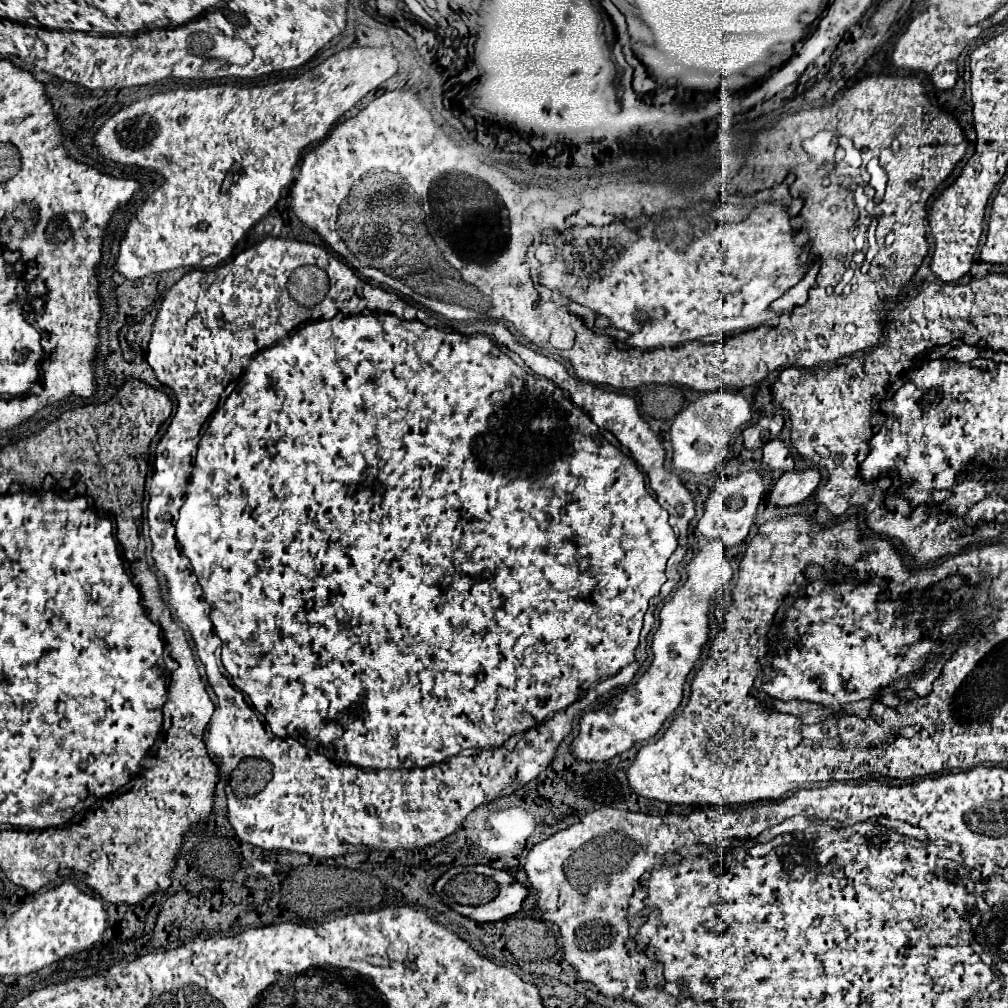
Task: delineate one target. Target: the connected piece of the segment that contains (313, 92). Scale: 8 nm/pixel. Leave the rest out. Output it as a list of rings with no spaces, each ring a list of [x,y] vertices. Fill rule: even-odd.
[[[388,46],[346,48],[292,80],[249,86],[252,88],[244,88],[242,84],[209,84],[190,90],[178,88],[152,94],[120,108],[102,124],[92,144],[104,158],[116,164],[144,170],[152,168],[152,172],[164,178],[164,184],[144,200],[136,210],[136,216],[128,222],[114,270],[128,280],[136,280],[182,266],[204,270],[222,264],[250,228],[274,207],[282,188],[292,180],[292,170],[304,148],[324,140],[332,124],[344,112],[396,72],[398,64]]]

